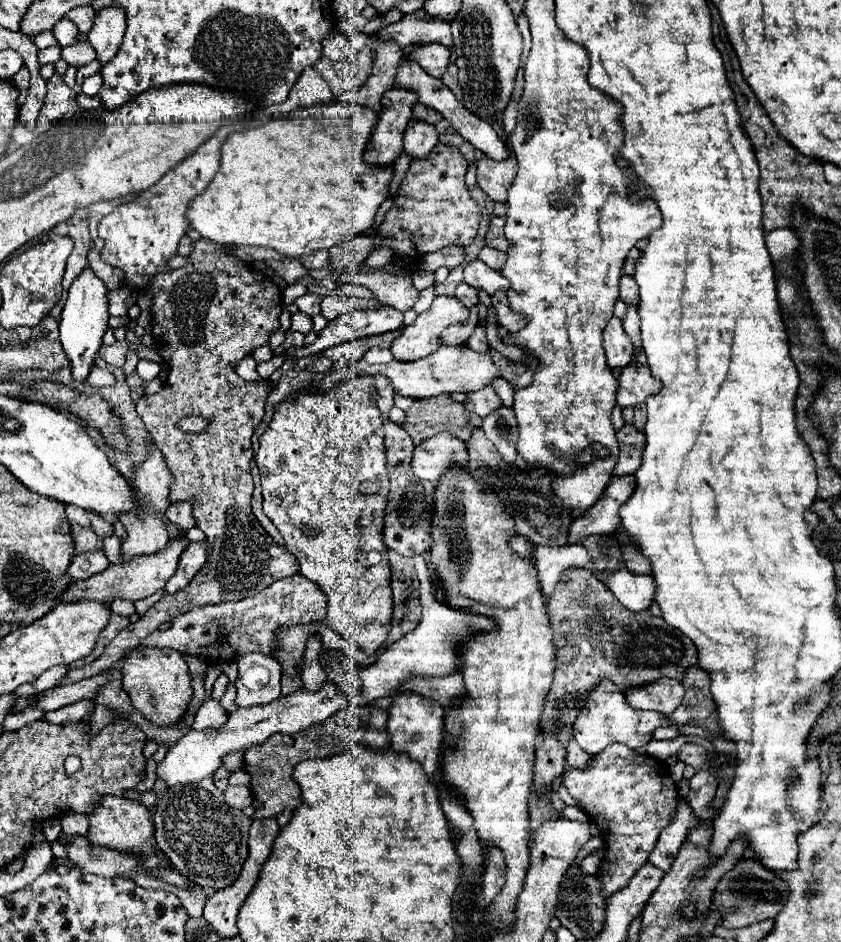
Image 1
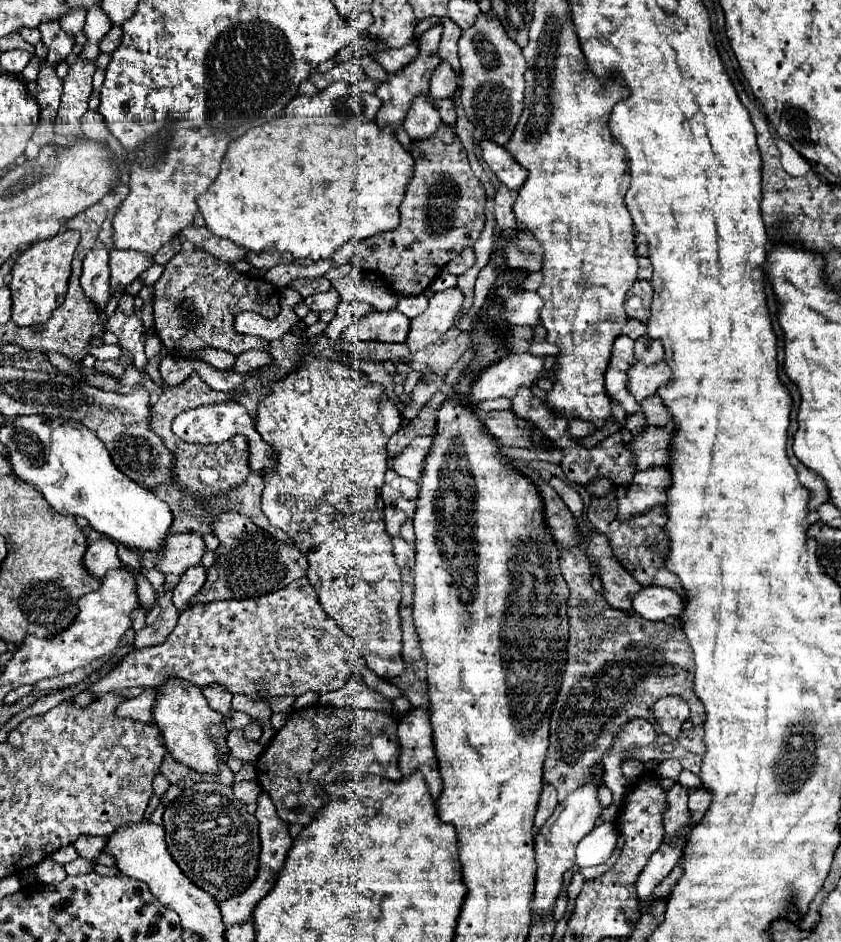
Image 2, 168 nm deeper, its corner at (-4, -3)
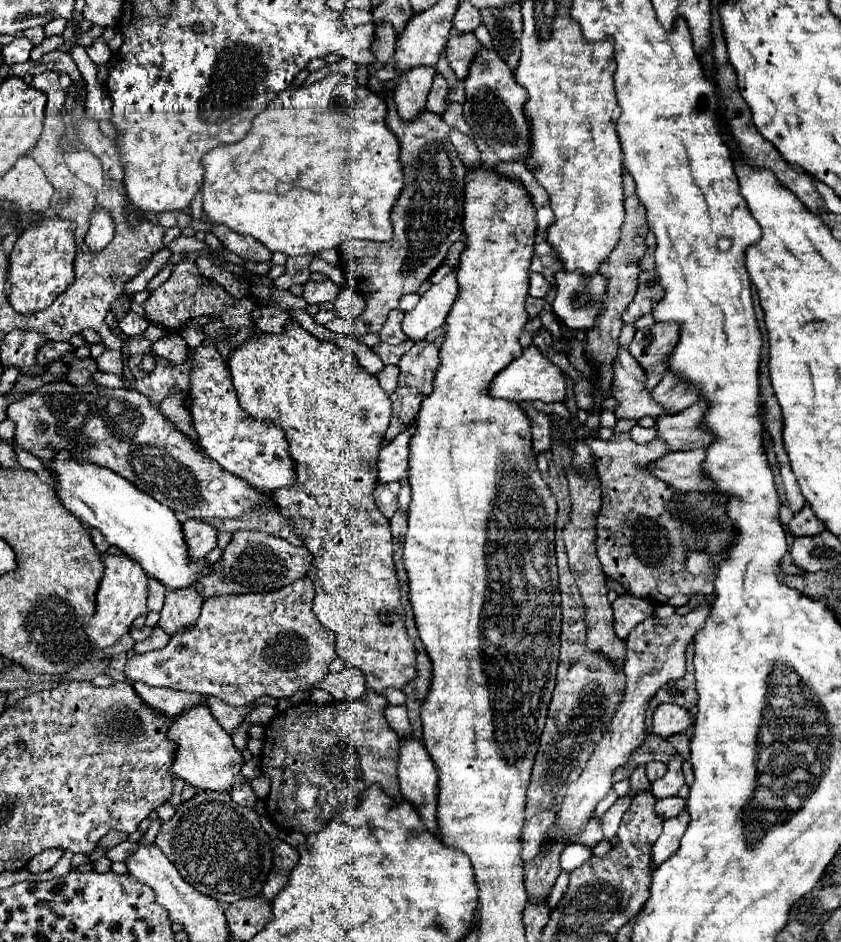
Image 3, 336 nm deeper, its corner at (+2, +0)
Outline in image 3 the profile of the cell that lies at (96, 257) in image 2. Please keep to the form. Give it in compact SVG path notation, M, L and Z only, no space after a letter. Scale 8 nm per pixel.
M96 206L92 210L86 244L92 252L96 252L96 250L106 248L106 244L110 244L112 238L114 238L114 220L106 210L102 210L102 206Z

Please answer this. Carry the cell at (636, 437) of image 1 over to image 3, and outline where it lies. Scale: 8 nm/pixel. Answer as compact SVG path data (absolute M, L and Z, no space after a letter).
M698 400L698 404L692 404L684 412L678 412L674 416L664 416L656 422L658 438L664 438L670 446L670 450L694 450L694 448L706 448L714 436L708 432L700 432L702 416L706 414L706 402Z

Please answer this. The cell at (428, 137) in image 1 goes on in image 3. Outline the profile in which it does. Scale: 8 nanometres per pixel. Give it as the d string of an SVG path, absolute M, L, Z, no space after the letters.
M418 66L410 68L398 78L394 100L398 106L398 114L404 120L412 120L420 114L420 110L424 110L434 74L436 74L434 66Z

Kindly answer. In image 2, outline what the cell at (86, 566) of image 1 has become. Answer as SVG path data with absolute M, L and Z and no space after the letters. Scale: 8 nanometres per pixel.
M108 539L92 543L84 555L84 567L96 579L102 579L102 575L106 575L106 571L118 569L120 565L122 563L116 555L116 545Z

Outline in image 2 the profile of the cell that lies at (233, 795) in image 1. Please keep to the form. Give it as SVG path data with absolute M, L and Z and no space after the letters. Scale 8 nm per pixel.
M242 781L242 783L234 783L232 785L232 789L234 789L234 797L236 799L240 799L242 803L256 803L256 799L258 799L258 795L262 793L262 789L260 789L260 785L256 783L256 781Z

